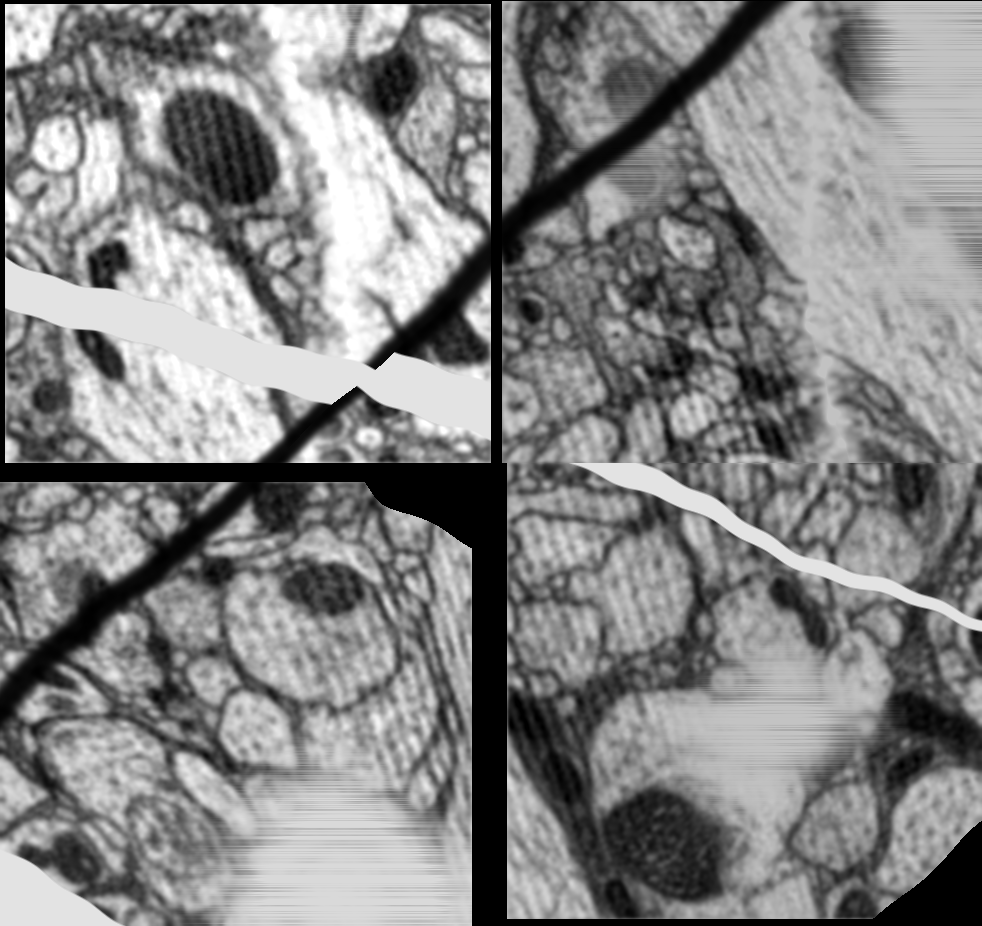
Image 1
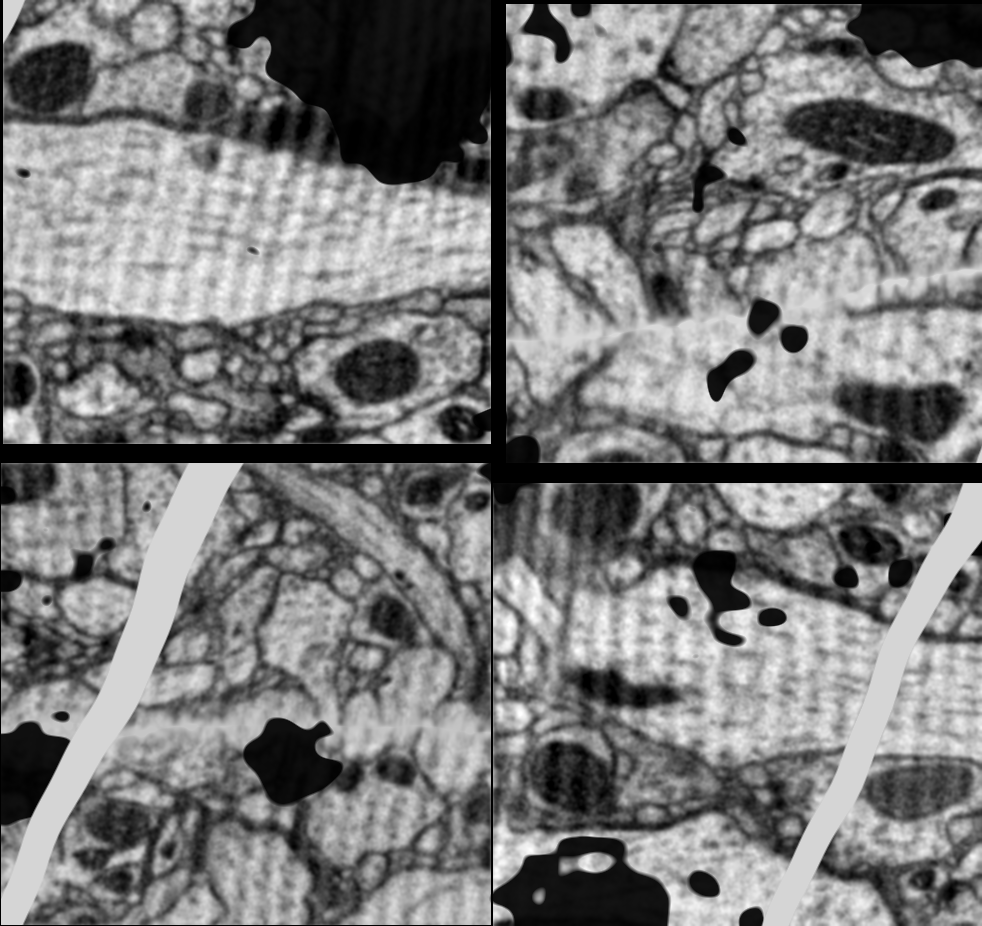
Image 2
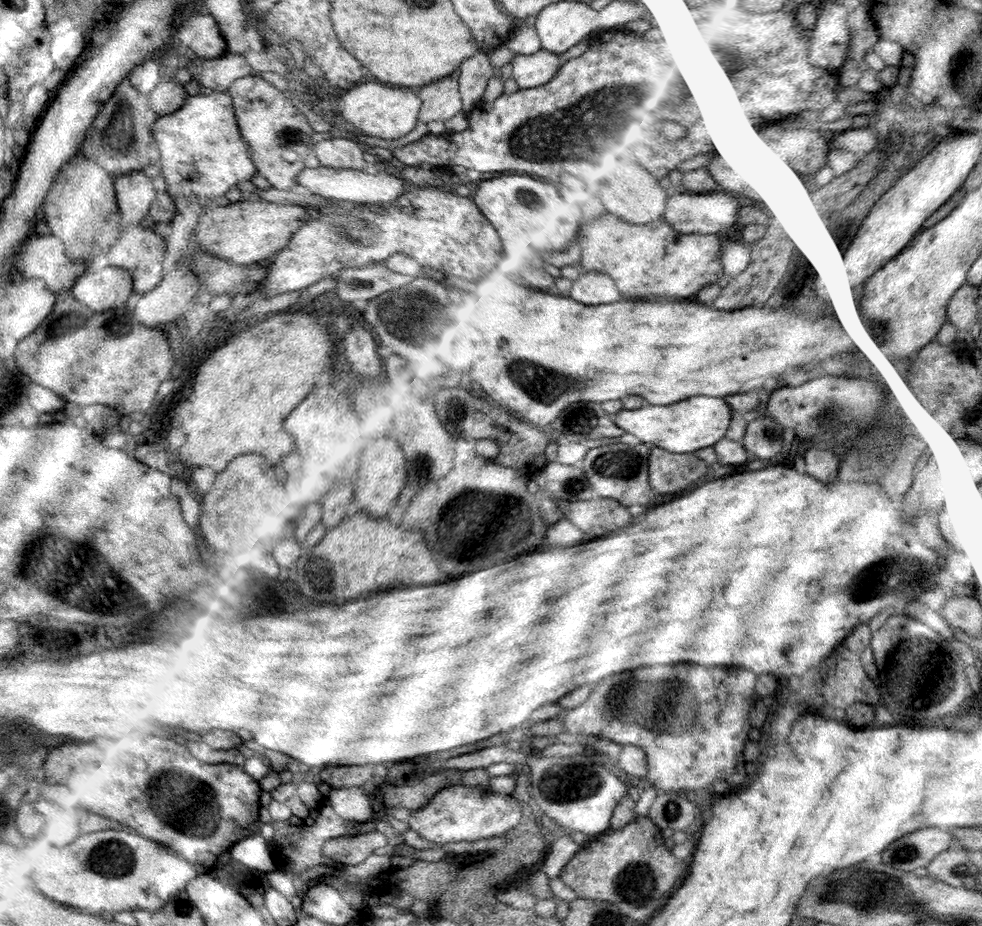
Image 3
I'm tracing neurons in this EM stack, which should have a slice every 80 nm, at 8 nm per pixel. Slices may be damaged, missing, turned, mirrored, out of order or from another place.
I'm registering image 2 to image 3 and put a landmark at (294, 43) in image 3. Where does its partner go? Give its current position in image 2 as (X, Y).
(214, 540)

